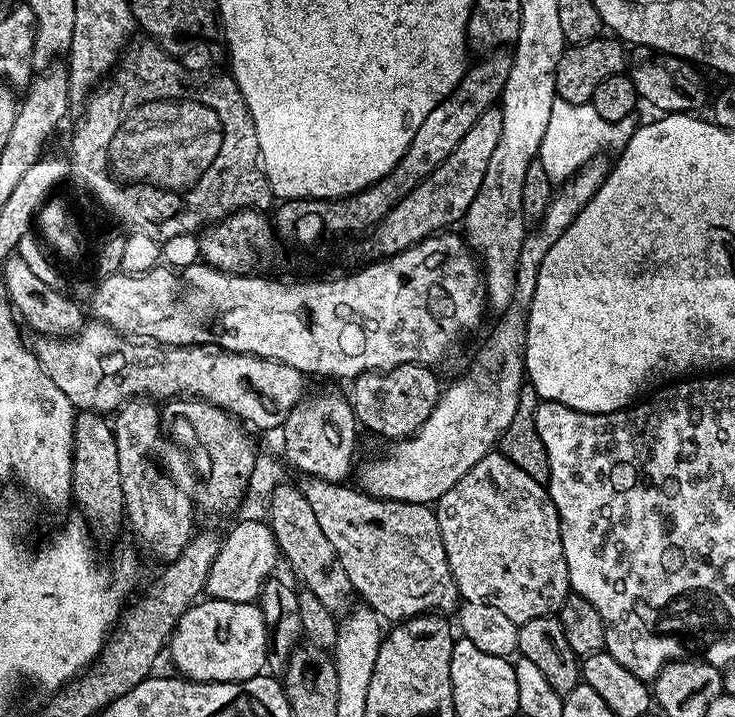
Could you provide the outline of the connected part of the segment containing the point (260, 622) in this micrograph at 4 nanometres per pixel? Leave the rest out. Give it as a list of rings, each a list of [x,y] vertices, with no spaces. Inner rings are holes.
[[[203,599],[184,612],[168,643],[176,669],[193,681],[246,681],[267,667],[268,631],[257,603]]]

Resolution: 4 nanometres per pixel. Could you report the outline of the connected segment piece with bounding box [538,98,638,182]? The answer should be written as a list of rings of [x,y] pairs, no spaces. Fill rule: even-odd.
[[[558,98],[554,102],[554,110],[550,110],[550,126],[546,128],[546,138],[542,138],[538,162],[553,182],[570,180],[591,160],[604,154],[607,148],[623,149],[638,127],[637,121],[634,121],[629,118],[611,124],[598,115],[598,110],[594,110],[590,102],[571,104]]]

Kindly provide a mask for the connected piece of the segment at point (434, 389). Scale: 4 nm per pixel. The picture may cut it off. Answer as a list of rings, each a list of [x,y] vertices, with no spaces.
[[[403,364],[387,372],[364,372],[355,377],[350,384],[350,399],[357,425],[385,436],[388,442],[407,440],[430,418],[430,410],[440,400],[442,383],[432,372],[423,364]]]

